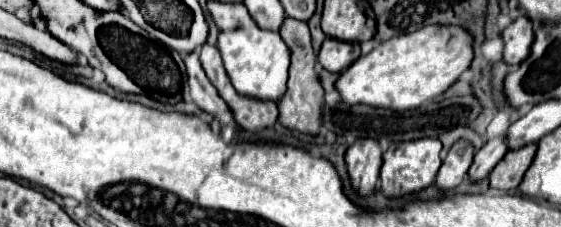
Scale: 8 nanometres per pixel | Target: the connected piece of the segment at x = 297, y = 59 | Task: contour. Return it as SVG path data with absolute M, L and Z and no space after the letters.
M285 18L281 30L279 30L283 42L291 50L291 68L289 68L289 80L287 80L287 92L279 100L279 122L285 128L309 134L309 136L319 136L321 126L323 126L323 106L325 106L325 90L317 78L315 72L315 50L311 46L311 34L307 22L299 22L293 18Z

